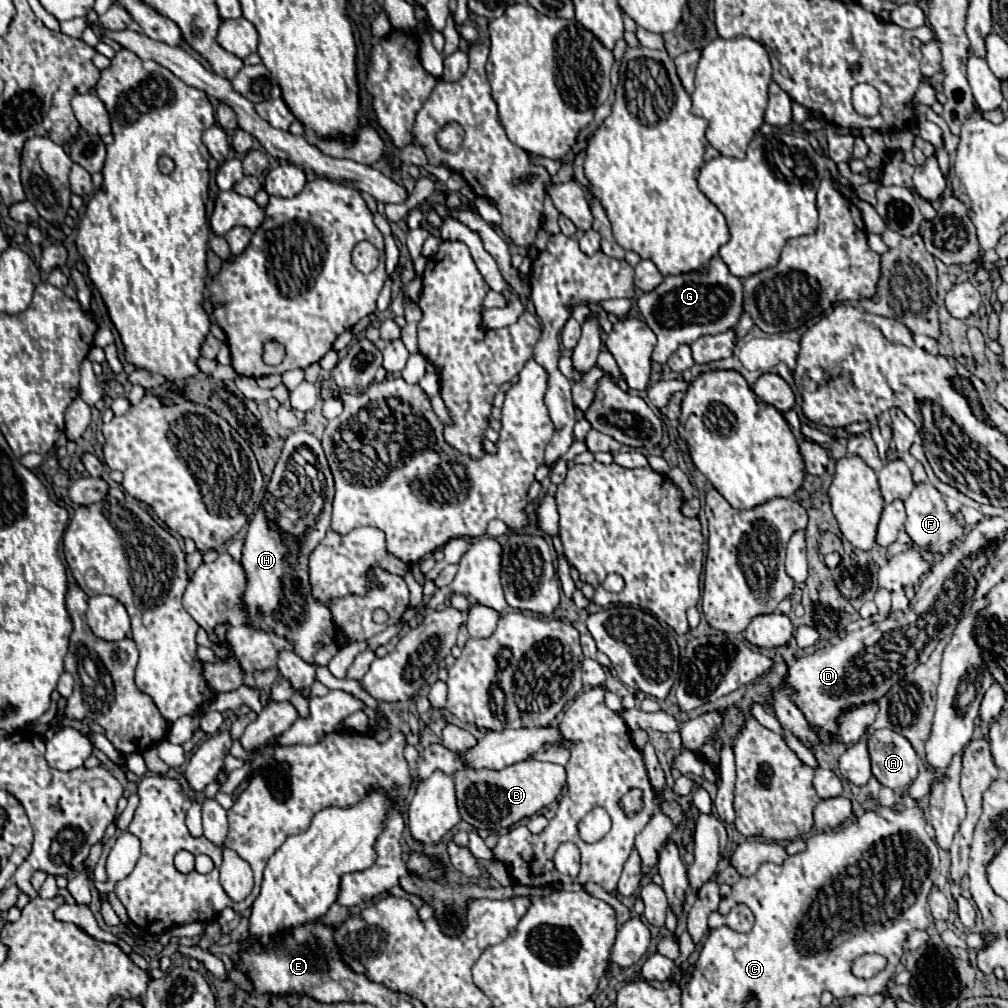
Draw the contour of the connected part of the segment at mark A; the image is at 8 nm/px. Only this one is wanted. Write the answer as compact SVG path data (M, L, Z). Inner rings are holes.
M878 729L868 737L872 775L880 785L896 789L914 783L920 757L906 737L892 729Z

